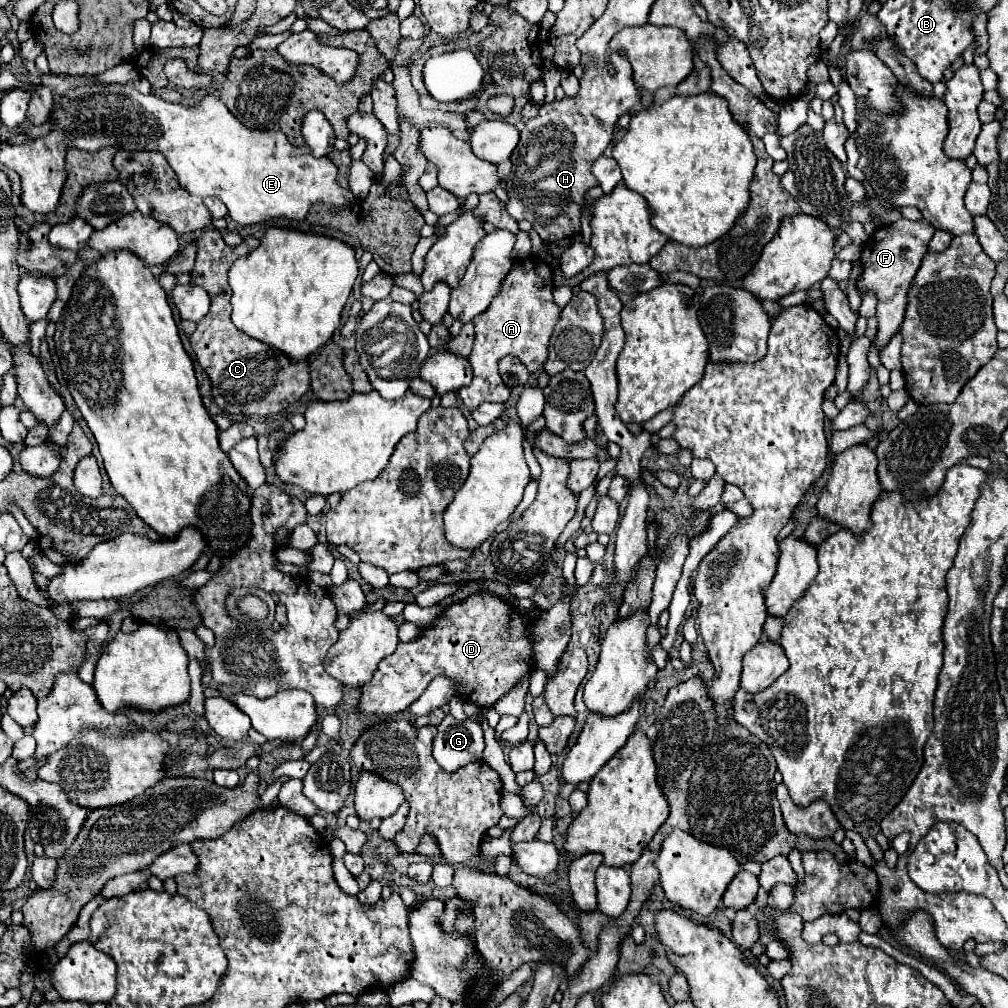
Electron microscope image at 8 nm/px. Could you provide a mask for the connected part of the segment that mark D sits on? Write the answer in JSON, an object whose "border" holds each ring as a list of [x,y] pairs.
{"border":[[[476,593],[444,609],[434,625],[410,643],[398,643],[396,651],[382,659],[372,679],[362,687],[360,711],[364,715],[394,715],[406,711],[436,675],[458,681],[466,701],[492,707],[522,677],[532,673],[532,641],[528,619],[492,593]]]}

